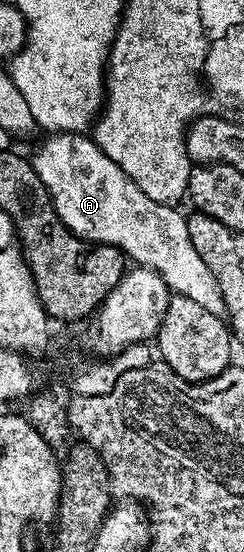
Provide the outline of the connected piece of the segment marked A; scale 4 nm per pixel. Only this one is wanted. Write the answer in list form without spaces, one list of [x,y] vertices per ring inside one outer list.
[[[57,131],[43,137],[45,139],[41,141],[40,148],[30,155],[30,162],[34,173],[38,173],[42,185],[48,190],[50,201],[66,229],[73,231],[79,239],[89,245],[117,247],[133,264],[156,271],[162,277],[162,281],[166,281],[169,292],[190,297],[190,301],[202,305],[202,309],[208,309],[215,315],[225,314],[222,289],[214,273],[206,269],[206,261],[198,257],[194,244],[190,241],[190,229],[185,212],[176,211],[180,209],[171,203],[159,203],[154,201],[154,197],[146,197],[146,193],[142,193],[138,185],[134,185],[132,178],[122,173],[122,169],[118,169],[118,165],[114,165],[114,161],[110,161],[106,153],[102,153],[91,134]]]

